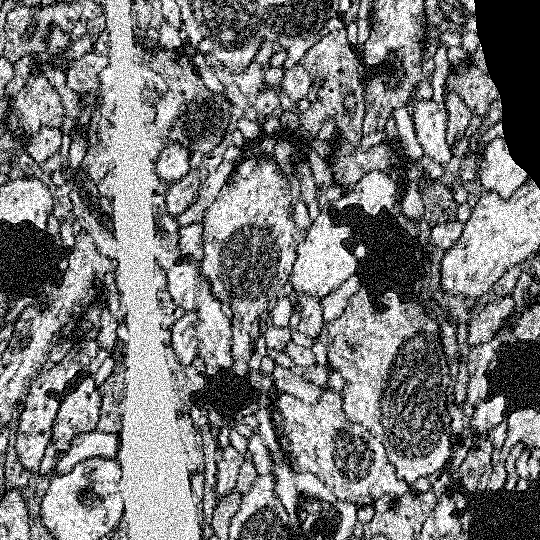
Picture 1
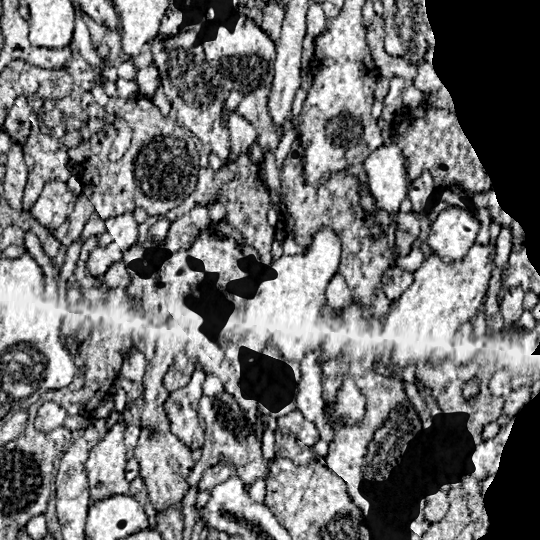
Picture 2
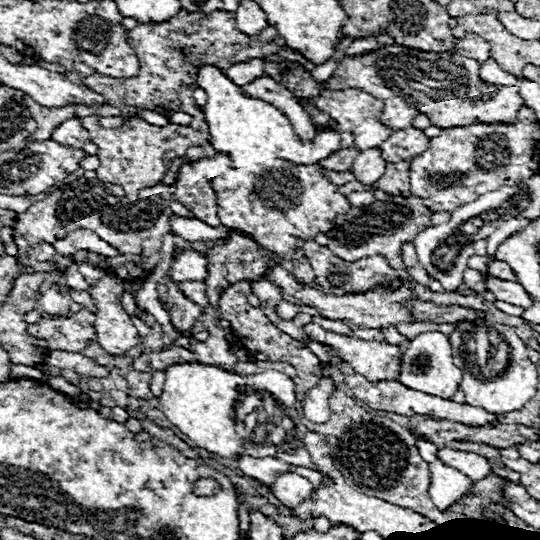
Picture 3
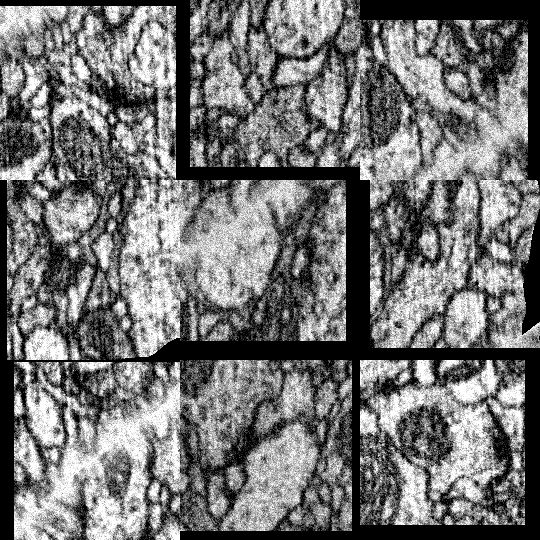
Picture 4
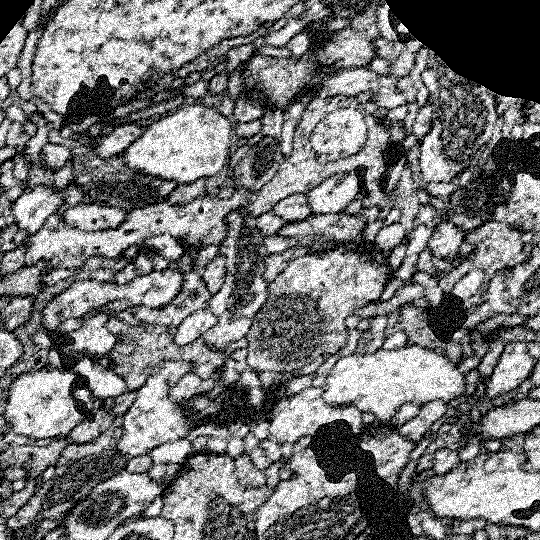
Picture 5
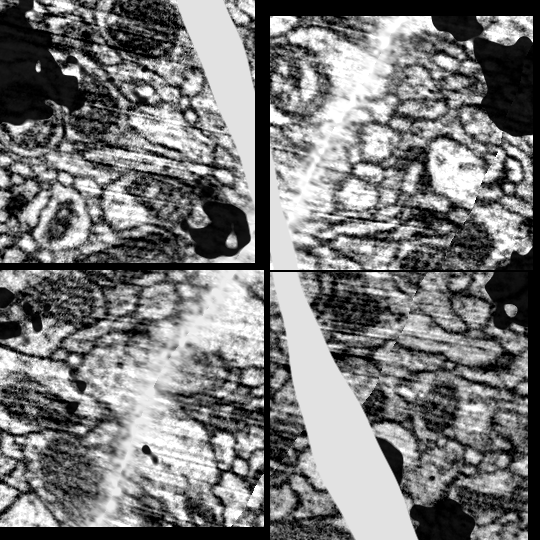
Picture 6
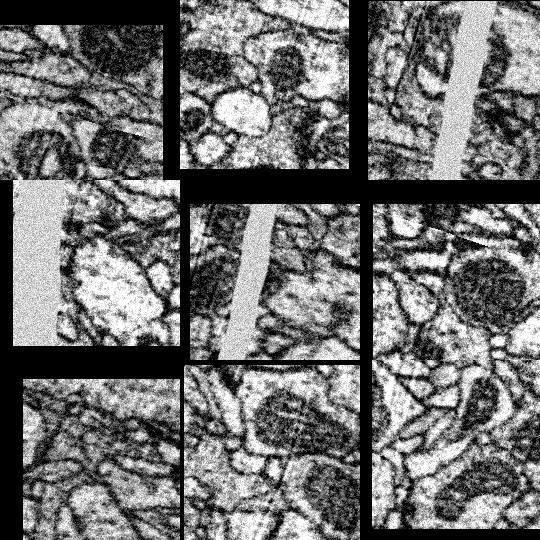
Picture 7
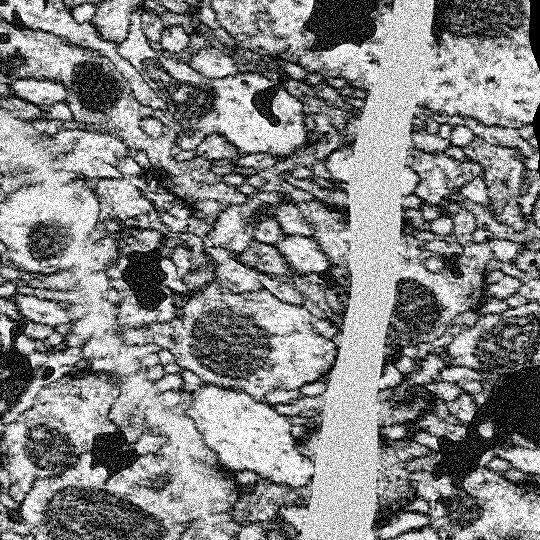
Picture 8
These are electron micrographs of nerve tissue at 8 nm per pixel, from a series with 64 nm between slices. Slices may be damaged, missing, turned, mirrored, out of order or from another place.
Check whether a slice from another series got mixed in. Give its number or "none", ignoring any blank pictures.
none

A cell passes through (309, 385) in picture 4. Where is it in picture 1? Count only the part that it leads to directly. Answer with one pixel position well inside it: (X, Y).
(312, 321)

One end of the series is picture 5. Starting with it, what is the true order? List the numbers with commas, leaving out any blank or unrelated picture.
5, 4, 1, 8, 2, 3, 7, 6

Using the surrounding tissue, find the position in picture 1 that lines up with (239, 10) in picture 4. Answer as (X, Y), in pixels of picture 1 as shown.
(214, 502)

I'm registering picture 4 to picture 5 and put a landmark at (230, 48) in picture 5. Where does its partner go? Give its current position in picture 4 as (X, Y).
(126, 200)

